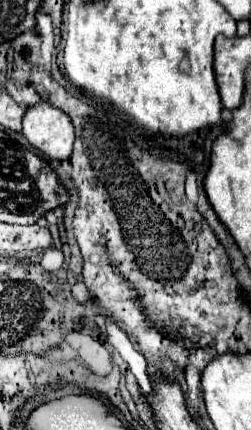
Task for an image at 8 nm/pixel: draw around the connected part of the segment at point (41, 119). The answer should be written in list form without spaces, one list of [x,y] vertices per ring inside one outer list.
[[[39,103],[25,111],[23,117],[23,135],[27,141],[43,151],[47,157],[57,161],[67,161],[73,147],[73,125],[65,111]]]

